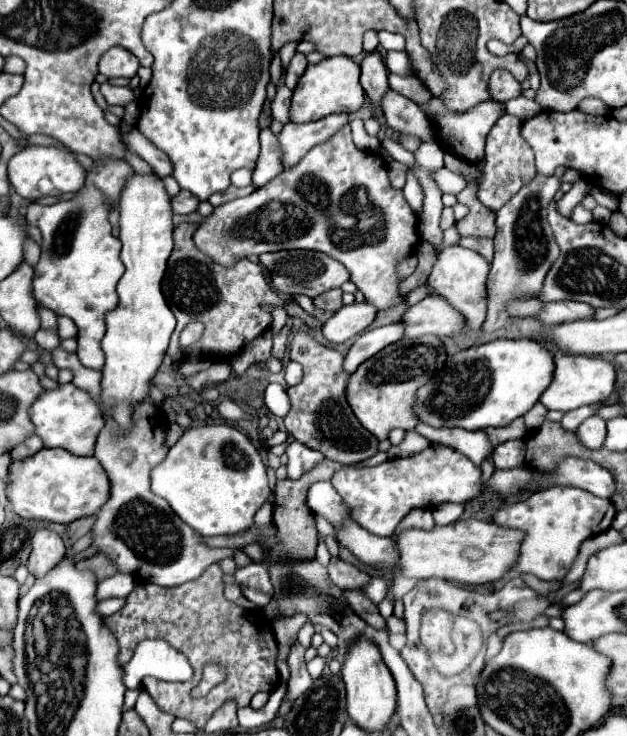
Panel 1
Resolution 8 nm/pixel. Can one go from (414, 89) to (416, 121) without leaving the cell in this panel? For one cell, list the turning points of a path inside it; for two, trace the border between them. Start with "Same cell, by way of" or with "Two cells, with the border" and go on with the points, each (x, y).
Two cells, with the border (389, 88), (392, 88), (392, 90), (396, 89), (400, 94), (406, 96), (406, 98), (409, 98), (410, 100), (415, 101), (415, 103), (422, 105)

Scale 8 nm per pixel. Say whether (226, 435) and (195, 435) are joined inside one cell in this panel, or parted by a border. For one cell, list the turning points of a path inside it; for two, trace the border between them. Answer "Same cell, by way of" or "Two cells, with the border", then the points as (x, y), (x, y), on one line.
Same cell, by way of (211, 432)

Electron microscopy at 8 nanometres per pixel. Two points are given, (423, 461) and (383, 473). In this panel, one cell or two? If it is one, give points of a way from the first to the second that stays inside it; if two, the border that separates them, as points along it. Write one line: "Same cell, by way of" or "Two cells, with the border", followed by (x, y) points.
Same cell, by way of (403, 470)

